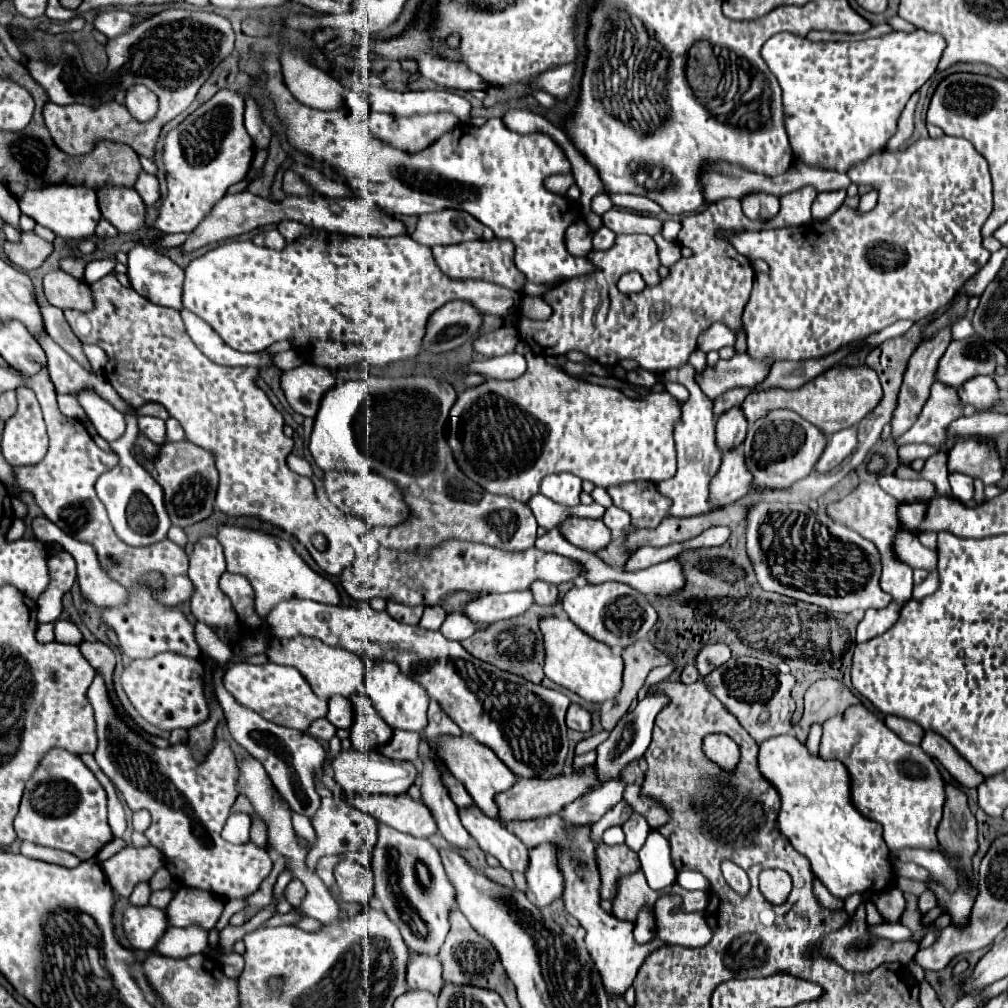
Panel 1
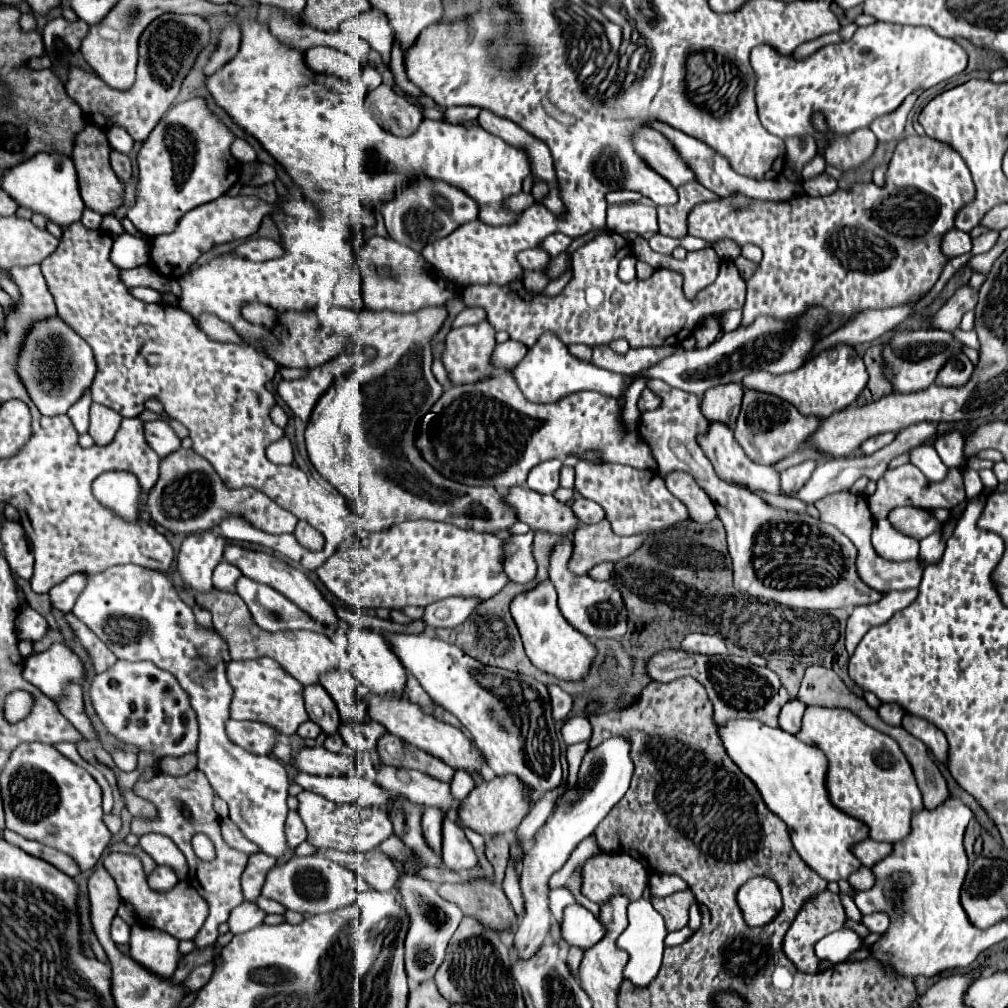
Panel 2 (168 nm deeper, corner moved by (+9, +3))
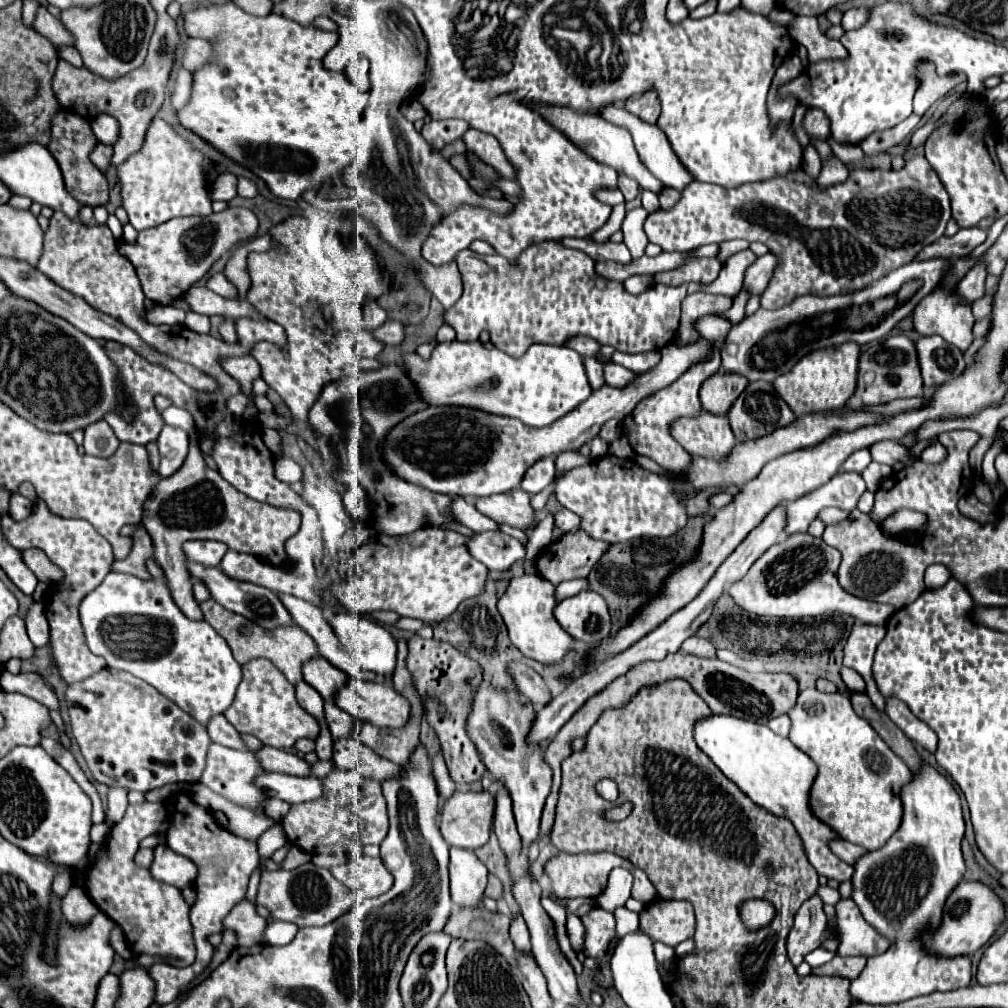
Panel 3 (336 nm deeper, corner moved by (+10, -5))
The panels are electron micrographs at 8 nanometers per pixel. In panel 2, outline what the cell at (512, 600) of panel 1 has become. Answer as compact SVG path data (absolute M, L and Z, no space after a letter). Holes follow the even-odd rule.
M448 597L436 601L424 609L422 621L428 627L454 627L460 625L472 615L480 599L464 599L464 597Z

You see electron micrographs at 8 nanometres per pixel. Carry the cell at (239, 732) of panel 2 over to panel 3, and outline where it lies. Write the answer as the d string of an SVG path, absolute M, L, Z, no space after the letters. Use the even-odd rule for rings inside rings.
M223 715L213 717L213 721L207 725L207 731L209 731L211 741L215 741L219 745L225 745L225 747L231 747L231 749L239 749L239 751L249 751L247 745L243 743L239 731Z

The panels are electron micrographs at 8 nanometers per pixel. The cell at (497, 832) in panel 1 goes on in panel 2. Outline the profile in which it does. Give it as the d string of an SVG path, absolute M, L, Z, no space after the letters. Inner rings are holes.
M380 765L378 773L374 773L374 783L386 789L388 793L402 795L414 803L420 803L424 807L436 805L444 811L458 809L460 801L456 801L450 795L448 783L442 783L426 773L414 771L414 769L394 769L388 765Z

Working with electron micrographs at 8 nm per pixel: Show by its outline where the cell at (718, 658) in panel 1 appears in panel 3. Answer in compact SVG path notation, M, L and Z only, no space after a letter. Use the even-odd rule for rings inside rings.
M689 637L687 641L683 641L681 651L689 655L697 655L697 657L707 657L707 659L717 657L717 649L711 645L711 641L701 639L701 637Z

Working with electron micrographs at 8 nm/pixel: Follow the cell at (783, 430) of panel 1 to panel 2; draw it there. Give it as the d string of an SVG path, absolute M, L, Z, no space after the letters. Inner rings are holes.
M746 389L734 433L736 441L752 461L760 465L772 465L782 457L798 451L802 441L806 441L818 429L820 421L820 417L806 417L798 413L794 405L782 401L780 397L774 397L770 393L758 393L756 389Z

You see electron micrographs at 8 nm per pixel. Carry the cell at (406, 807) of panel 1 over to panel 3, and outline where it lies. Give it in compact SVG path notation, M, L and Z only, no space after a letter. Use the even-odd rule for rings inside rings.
M265 773L265 777L261 777L261 785L265 785L265 789L273 793L273 797L279 797L291 805L321 799L325 795L325 787L319 777L293 777L283 773Z

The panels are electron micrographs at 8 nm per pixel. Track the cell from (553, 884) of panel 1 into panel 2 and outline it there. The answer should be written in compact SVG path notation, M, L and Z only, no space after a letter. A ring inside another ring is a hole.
M612 737L598 745L596 749L590 749L580 765L578 773L578 787L568 791L558 809L550 815L550 819L544 823L544 827L536 833L536 841L530 851L524 855L524 869L522 869L522 881L520 889L526 901L526 913L520 917L520 925L512 937L512 953L516 957L534 957L534 953L540 949L544 939L550 931L550 909L548 909L548 879L554 871L558 871L570 853L576 849L576 845L590 837L598 823L608 815L608 811L624 797L628 791L630 779L632 779L632 759L630 759L630 745L622 737Z

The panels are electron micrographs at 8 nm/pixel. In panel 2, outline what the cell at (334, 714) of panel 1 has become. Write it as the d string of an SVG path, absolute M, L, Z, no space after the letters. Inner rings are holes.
M322 685L304 687L304 701L306 701L306 711L308 711L310 719L316 725L320 725L322 733L326 733L326 735L338 733L340 715L338 715L336 703L332 701L332 697L326 693L326 689Z

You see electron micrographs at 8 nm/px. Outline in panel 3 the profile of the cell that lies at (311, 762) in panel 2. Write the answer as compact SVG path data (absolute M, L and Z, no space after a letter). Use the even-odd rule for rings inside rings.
M263 747L255 755L261 759L261 765L265 765L267 771L287 773L287 775L295 775L295 777L311 777L313 775L311 765L295 753L287 753L287 751L273 749L273 747Z

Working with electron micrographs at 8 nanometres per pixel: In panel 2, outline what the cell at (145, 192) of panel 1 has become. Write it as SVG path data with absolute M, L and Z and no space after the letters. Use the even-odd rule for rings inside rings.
M112 151L112 153L110 153L110 167L112 167L114 173L118 175L118 179L122 179L122 181L128 181L130 175L132 175L130 159L128 159L128 155L124 155L124 153Z

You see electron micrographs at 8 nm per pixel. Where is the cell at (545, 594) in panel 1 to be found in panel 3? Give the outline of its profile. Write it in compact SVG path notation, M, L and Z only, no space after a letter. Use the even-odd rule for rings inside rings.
M487 531L475 533L469 541L471 555L481 561L489 571L503 573L511 569L515 563L525 559L525 545L517 539L501 533L501 531Z

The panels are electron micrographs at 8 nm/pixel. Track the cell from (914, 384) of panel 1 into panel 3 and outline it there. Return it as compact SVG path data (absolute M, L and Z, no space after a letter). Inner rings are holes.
M977 265L977 269L971 269L963 279L961 283L957 285L957 293L967 301L967 303L973 303L977 301L979 297L983 297L985 293L985 267L983 265Z

